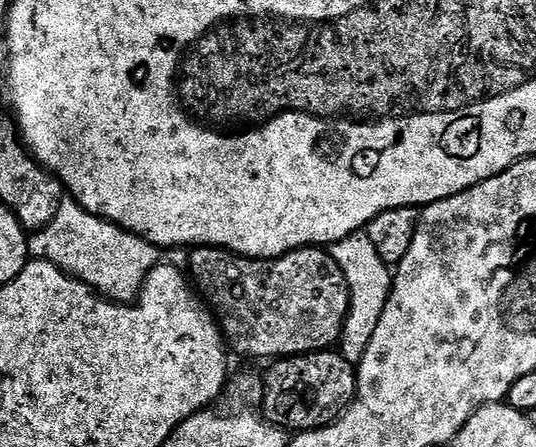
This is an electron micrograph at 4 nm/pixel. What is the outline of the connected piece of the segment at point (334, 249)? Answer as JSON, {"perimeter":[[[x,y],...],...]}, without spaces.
{"perimeter":[[[365,231],[354,232],[348,238],[329,245],[328,251],[336,266],[344,270],[350,291],[350,309],[346,311],[346,321],[342,327],[340,354],[356,366],[364,358],[364,350],[368,350],[372,334],[376,334],[380,314],[384,314],[384,306],[390,297],[392,268],[384,262],[384,258],[380,258],[380,254],[376,254],[376,246],[372,246],[372,238],[368,238]]]}

